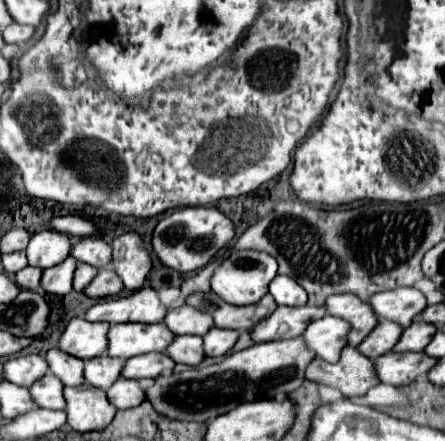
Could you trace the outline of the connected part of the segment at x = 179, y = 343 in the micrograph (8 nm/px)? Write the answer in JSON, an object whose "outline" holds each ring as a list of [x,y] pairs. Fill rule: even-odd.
{"outline":[[[180,335],[174,339],[174,343],[166,349],[166,353],[176,361],[190,367],[198,367],[204,361],[204,349],[202,349],[202,337],[196,335]]]}

